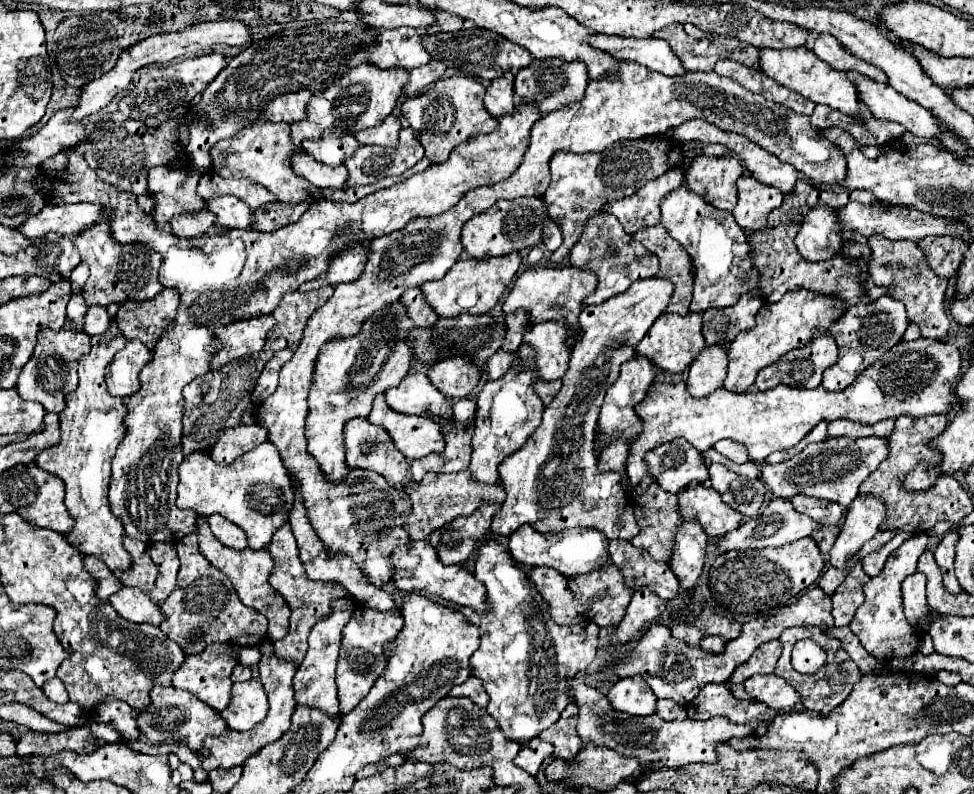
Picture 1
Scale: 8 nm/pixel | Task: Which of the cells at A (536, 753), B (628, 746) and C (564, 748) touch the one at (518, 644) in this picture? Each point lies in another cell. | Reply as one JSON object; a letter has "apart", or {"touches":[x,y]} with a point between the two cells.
{"A":{"touches":[530,739]},"B":{"touches":[571,689]},"C":{"touches":[555,722]}}

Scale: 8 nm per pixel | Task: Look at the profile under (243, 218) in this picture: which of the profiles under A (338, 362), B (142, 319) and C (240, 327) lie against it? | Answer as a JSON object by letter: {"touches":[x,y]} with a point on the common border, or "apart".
{"A":"apart","B":"apart","C":"apart"}

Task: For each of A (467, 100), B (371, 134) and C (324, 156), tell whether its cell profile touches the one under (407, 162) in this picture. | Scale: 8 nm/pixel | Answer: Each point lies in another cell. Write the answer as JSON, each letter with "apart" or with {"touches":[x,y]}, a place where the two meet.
{"A":{"touches":[422,146]},"B":{"touches":[382,145]},"C":{"touches":[351,154]}}

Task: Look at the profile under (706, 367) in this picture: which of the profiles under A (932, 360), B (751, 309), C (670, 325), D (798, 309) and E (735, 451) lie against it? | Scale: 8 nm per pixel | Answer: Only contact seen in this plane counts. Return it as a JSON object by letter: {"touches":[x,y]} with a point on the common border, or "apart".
{"A":{"touches":[701,396]},"B":{"touches":[717,344]},"C":{"touches":[695,357]},"D":{"touches":[726,367]},"E":"apart"}

